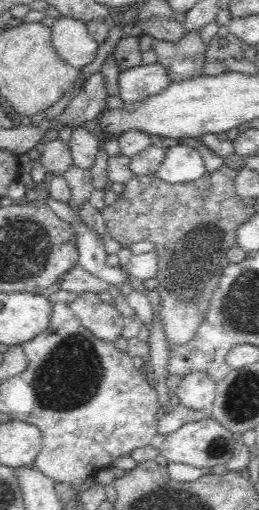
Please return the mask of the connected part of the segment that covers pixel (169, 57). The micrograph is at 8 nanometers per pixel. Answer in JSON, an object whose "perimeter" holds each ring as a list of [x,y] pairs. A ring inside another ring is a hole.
{"perimeter":[[[200,30],[187,31],[178,41],[167,42],[155,39],[150,48],[157,54],[156,62],[165,68],[171,81],[185,80],[202,74],[207,45],[201,39]]]}

